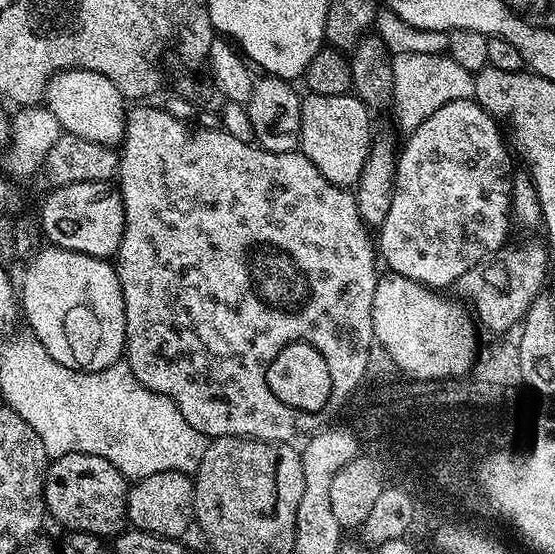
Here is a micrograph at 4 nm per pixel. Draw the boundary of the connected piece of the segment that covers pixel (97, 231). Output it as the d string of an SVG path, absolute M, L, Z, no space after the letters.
M100 180L99 182L75 182L74 184L68 184L67 186L63 186L62 188L54 188L52 191L48 193L50 196L46 198L45 201L41 204L41 224L39 220L39 228L43 233L45 231L45 236L50 245L55 248L66 248L69 251L75 251L79 254L87 254L88 256L94 256L95 258L99 258L100 260L106 258L116 257L117 251L119 250L119 246L121 245L121 239L123 238L123 230L125 229L125 211L123 210L123 204L121 202L121 194L120 191L110 181Z

